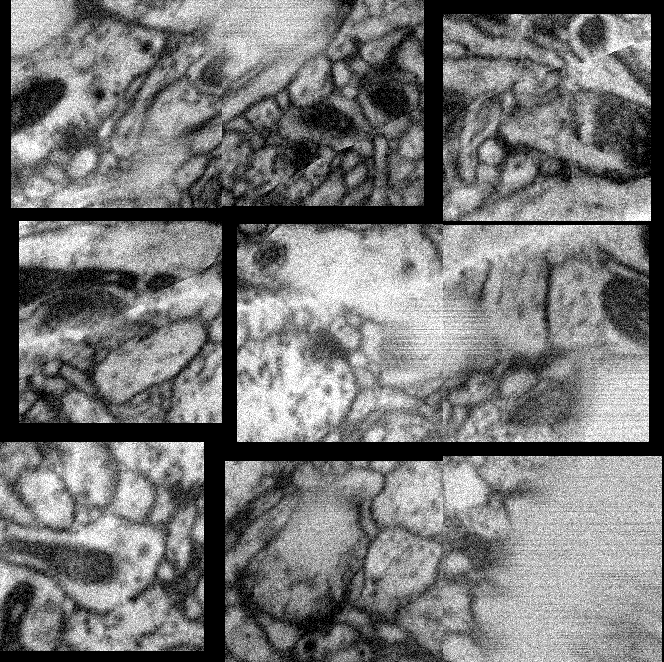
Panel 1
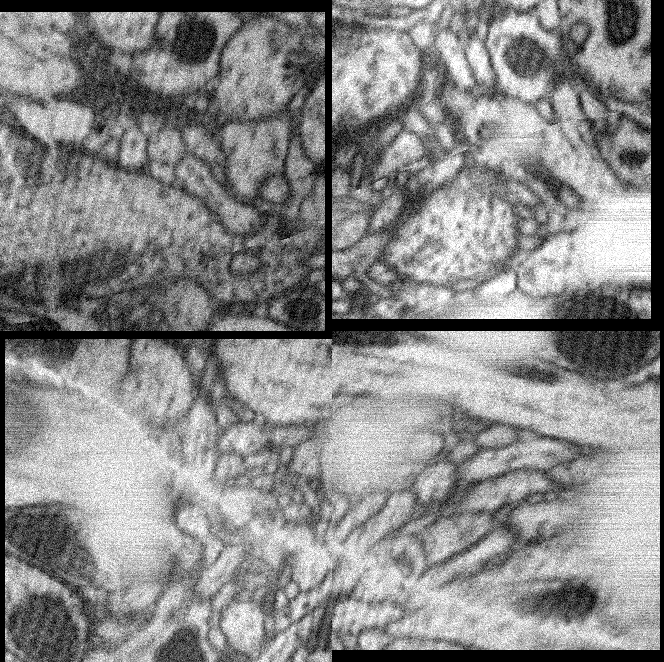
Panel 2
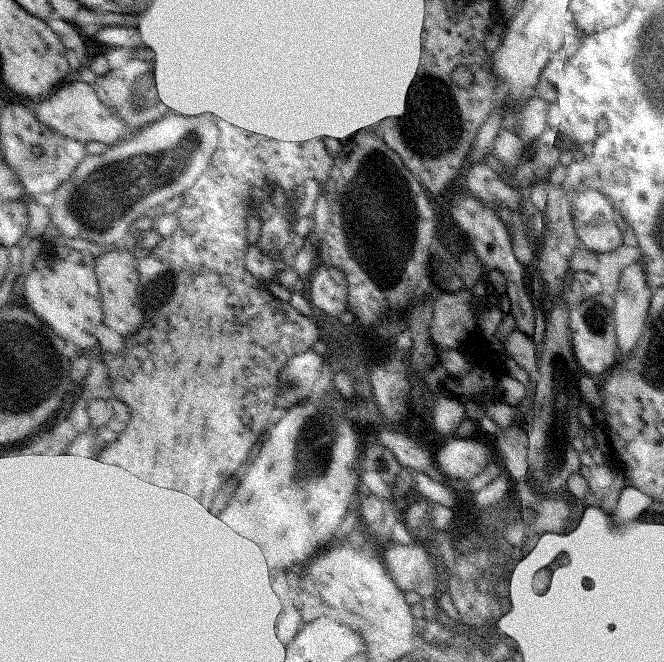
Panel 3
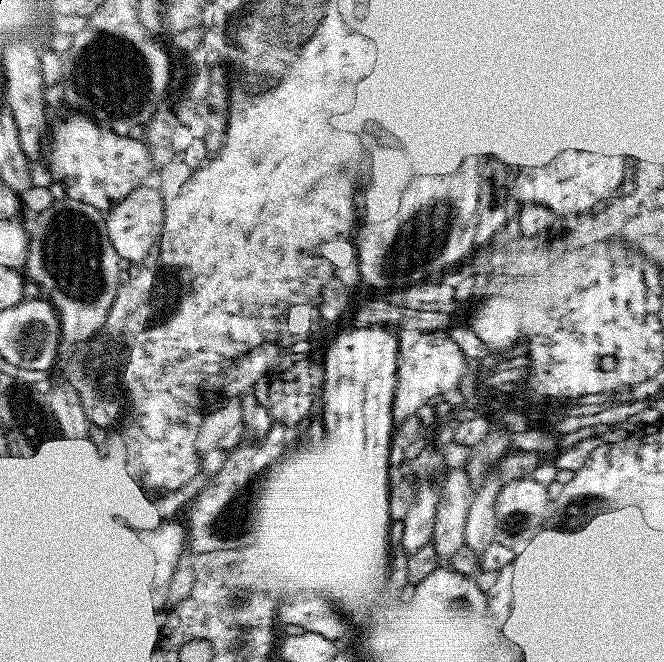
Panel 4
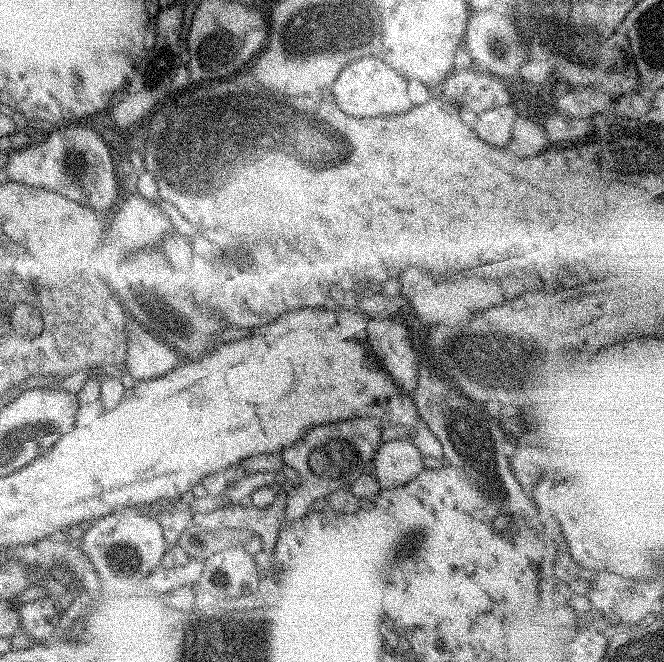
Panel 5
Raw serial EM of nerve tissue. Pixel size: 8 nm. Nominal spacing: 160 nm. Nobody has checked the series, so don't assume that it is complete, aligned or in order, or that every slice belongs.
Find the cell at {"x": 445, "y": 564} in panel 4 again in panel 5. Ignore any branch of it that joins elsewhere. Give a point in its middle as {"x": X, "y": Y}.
{"x": 266, "y": 522}

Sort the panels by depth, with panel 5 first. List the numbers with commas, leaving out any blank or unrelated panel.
5, 4, 3, 2, 1

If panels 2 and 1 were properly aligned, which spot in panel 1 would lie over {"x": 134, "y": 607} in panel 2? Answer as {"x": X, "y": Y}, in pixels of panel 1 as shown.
{"x": 509, "y": 80}

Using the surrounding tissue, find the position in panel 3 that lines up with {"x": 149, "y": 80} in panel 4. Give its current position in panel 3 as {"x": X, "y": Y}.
{"x": 40, "y": 402}

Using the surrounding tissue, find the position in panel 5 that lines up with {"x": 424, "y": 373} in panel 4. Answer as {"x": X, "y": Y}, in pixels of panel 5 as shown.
{"x": 311, "y": 443}

